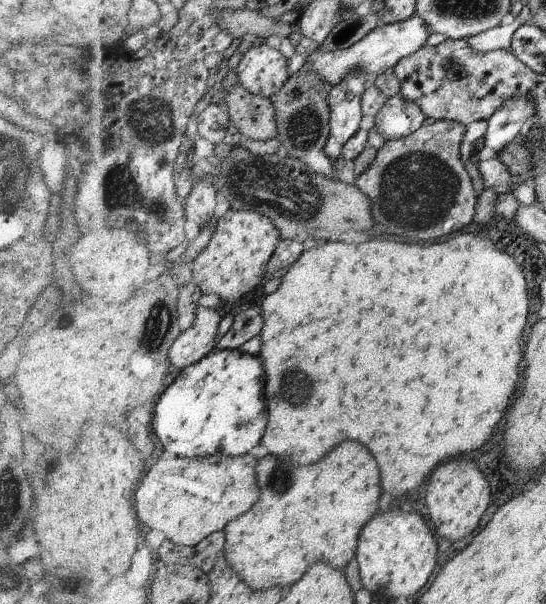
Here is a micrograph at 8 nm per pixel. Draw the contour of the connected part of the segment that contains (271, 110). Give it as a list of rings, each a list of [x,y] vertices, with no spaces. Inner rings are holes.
[[[243,84],[231,87],[229,104],[226,106],[233,124],[237,125],[251,141],[270,141],[279,134],[275,99],[256,95]]]

